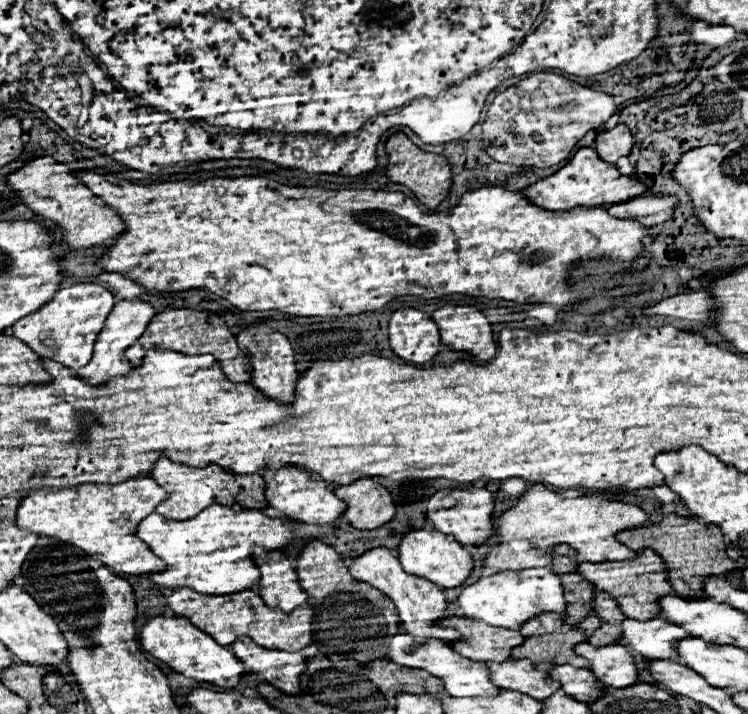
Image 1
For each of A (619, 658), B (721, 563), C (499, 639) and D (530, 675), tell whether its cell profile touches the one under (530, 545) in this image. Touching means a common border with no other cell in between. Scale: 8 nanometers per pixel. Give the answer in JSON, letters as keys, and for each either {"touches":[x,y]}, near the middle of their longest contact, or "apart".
{"A":"apart","B":{"touches":[625,529]},"C":"apart","D":"apart"}

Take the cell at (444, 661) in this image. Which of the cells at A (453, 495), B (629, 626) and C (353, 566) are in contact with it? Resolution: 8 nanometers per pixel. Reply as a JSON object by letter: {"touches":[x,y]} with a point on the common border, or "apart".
{"A":"apart","B":"apart","C":{"touches":[426,637]}}

